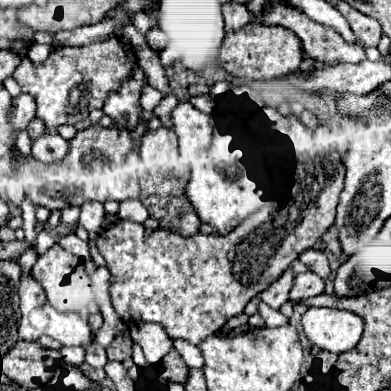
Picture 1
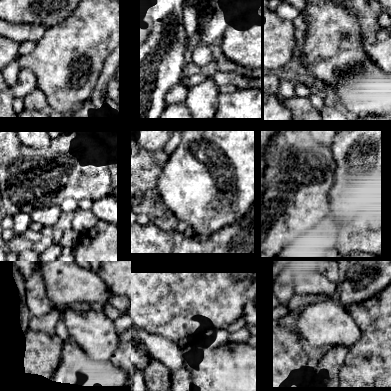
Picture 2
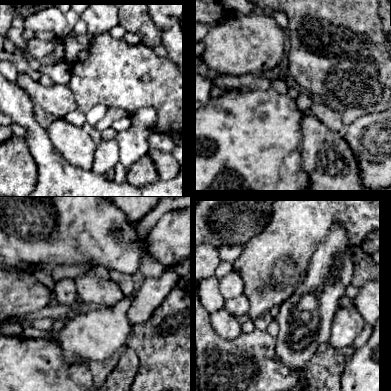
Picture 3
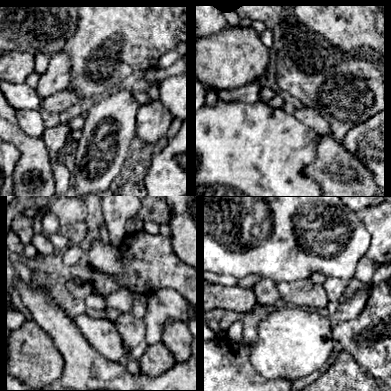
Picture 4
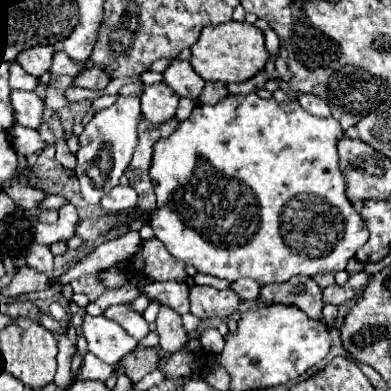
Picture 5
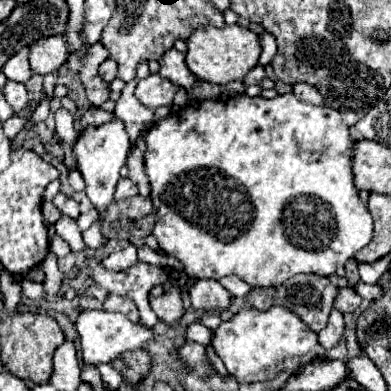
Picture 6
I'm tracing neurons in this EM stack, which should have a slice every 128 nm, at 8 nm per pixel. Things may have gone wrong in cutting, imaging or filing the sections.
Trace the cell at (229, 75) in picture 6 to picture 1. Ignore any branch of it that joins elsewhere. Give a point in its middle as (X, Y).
(259, 53)

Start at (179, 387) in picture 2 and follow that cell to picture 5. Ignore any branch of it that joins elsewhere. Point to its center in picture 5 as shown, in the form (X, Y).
(173, 339)

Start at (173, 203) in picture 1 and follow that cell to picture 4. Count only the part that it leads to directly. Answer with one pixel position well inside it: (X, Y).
(128, 188)

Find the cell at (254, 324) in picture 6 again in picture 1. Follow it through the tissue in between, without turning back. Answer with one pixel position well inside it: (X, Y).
(331, 329)

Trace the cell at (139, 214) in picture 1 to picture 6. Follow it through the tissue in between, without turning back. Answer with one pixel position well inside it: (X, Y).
(126, 189)

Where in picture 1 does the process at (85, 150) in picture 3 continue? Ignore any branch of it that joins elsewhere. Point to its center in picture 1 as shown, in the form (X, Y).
(38, 318)

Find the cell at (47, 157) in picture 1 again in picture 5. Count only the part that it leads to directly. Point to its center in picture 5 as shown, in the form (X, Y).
(29, 110)

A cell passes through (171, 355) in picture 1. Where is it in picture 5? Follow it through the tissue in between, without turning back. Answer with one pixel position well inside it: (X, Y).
(142, 361)

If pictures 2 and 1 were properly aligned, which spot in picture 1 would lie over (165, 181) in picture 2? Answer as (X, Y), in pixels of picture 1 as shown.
(178, 188)

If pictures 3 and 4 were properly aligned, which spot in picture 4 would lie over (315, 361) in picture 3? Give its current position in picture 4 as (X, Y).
(122, 167)

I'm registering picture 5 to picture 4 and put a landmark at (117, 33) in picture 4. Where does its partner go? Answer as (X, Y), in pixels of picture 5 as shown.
(127, 26)

